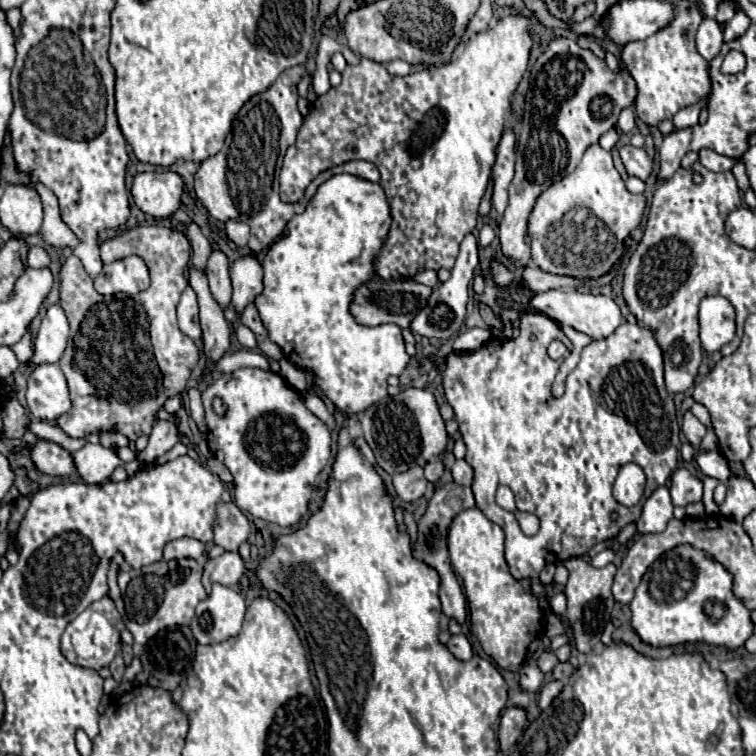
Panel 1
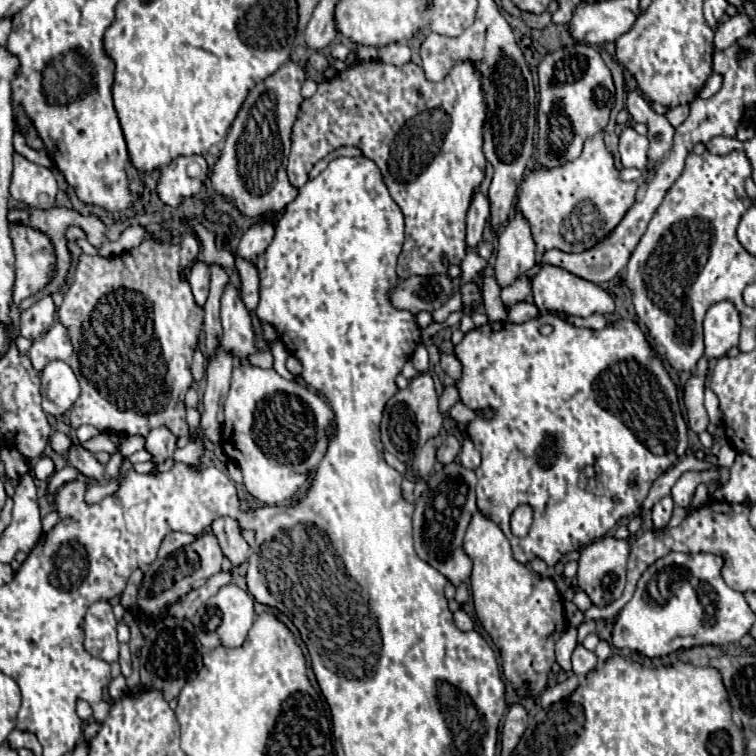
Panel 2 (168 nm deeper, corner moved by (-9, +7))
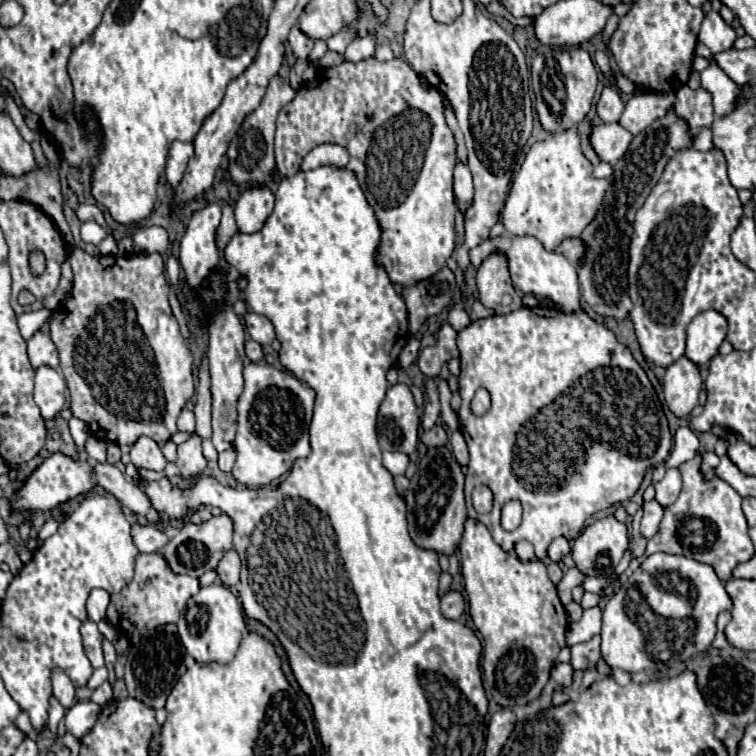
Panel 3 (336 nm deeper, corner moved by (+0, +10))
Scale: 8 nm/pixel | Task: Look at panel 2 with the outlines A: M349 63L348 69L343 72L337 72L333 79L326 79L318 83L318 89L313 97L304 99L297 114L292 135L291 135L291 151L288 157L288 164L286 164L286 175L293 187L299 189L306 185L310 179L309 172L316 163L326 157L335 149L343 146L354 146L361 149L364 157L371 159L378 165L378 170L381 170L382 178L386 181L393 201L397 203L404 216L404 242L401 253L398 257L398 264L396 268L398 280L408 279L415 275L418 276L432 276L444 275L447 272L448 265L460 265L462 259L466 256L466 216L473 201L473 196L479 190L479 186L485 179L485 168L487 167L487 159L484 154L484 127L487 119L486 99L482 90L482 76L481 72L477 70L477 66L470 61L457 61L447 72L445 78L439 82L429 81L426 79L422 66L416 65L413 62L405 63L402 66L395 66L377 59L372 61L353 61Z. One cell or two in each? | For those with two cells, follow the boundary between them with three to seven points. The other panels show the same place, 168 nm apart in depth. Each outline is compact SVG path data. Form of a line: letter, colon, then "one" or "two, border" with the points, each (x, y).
A: one

